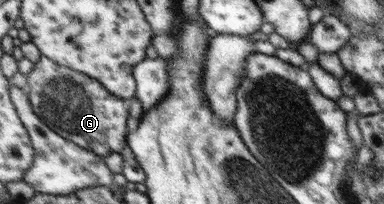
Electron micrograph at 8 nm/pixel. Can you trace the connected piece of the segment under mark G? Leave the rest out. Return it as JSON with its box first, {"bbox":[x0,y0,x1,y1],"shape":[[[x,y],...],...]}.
{"bbox":[26,55,129,157],"shape":[[[41,55],[41,59],[36,62],[27,78],[27,85],[26,90],[32,111],[53,132],[100,157],[123,152],[124,145],[127,143],[126,136],[129,132],[128,125],[126,125],[128,102],[110,94],[98,80],[93,80],[84,73],[72,71],[69,67],[59,65],[47,56]]]}

